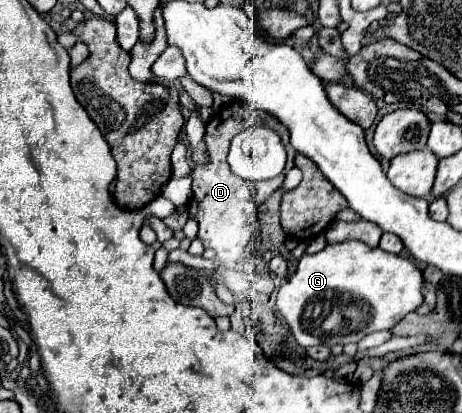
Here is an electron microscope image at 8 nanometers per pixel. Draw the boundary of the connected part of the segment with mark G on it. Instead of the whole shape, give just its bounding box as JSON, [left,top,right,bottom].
[277,241,423,347]

